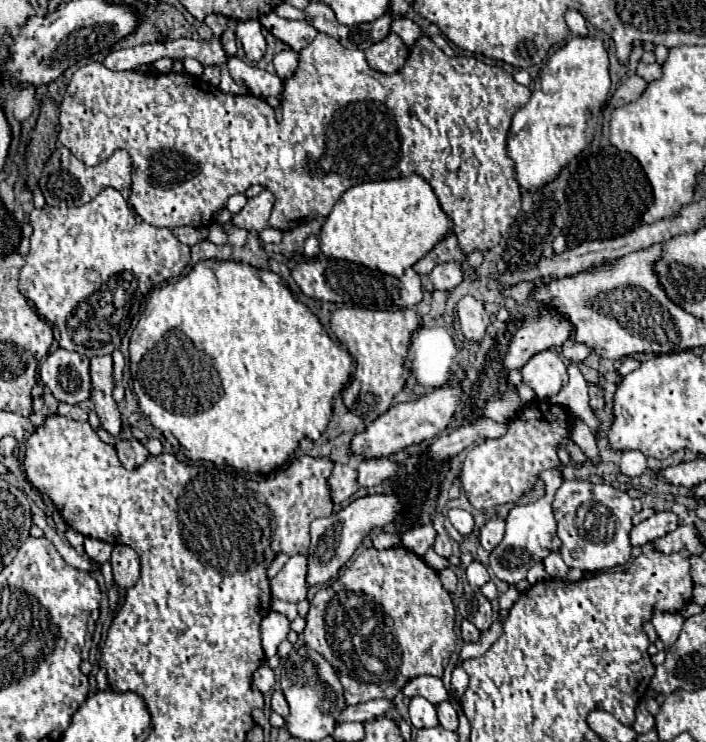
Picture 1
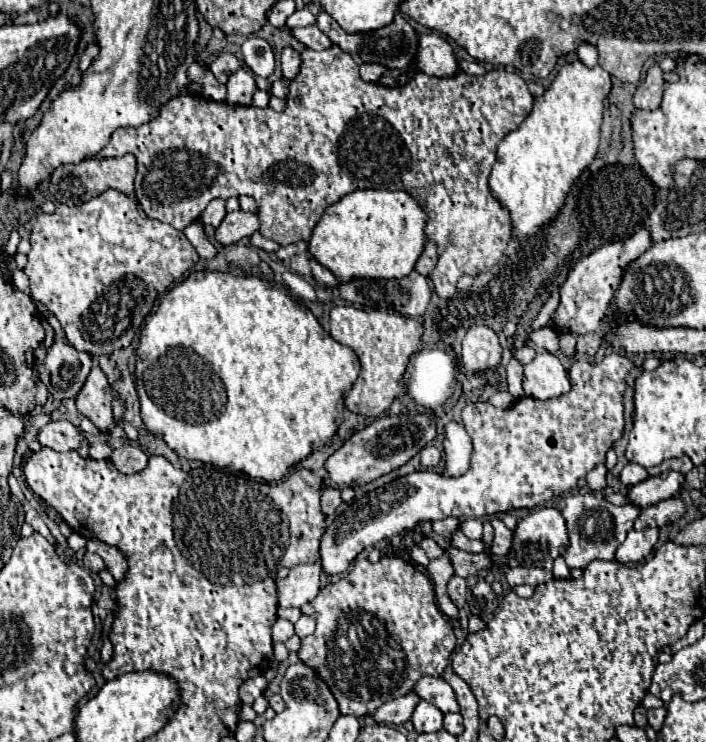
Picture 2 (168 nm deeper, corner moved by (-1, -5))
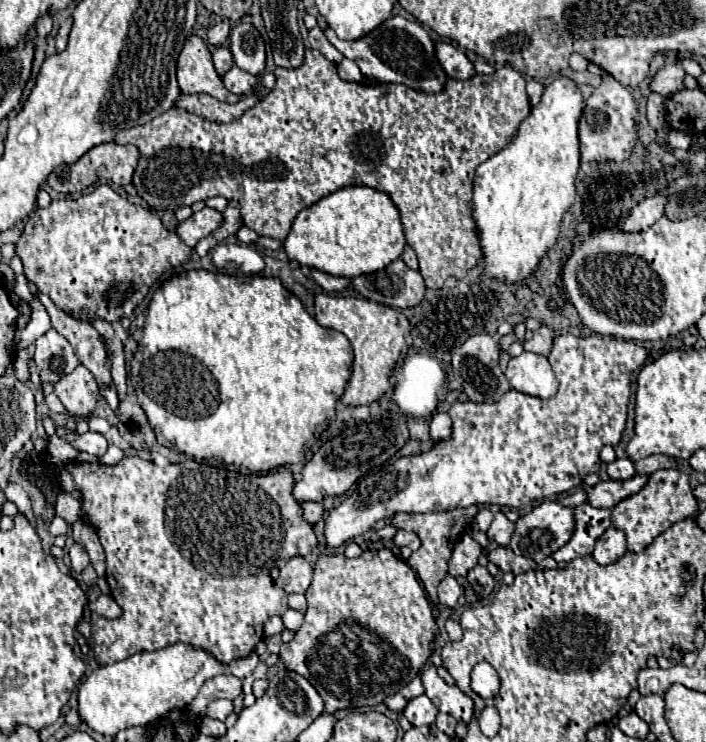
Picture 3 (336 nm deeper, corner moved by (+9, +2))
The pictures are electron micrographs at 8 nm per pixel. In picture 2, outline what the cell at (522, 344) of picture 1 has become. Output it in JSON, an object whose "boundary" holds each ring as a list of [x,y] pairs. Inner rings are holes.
{"boundary":[[[638,227],[634,231],[634,235],[630,235],[628,239],[606,243],[600,249],[596,249],[594,253],[590,253],[588,257],[584,257],[582,261],[578,261],[576,267],[568,273],[566,283],[560,287],[560,305],[558,305],[556,313],[552,315],[556,319],[556,327],[566,327],[578,335],[584,335],[590,331],[600,331],[604,311],[622,281],[624,267],[630,261],[638,259],[650,245],[652,245],[652,237],[650,237],[648,229]]]}

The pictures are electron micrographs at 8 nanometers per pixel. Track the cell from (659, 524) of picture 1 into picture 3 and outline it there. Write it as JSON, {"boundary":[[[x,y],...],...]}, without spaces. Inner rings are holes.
{"boundary":[[[612,526],[612,528],[608,528],[608,530],[598,538],[592,556],[594,556],[596,562],[600,562],[600,564],[604,566],[604,564],[616,562],[626,550],[628,550],[628,546],[626,546],[626,534],[624,534],[622,530],[616,530],[616,528]]]}

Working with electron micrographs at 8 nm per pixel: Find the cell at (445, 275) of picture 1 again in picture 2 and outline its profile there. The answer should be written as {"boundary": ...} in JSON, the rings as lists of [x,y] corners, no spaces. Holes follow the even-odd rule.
{"boundary":[[[336,45],[322,53],[304,51],[302,55],[316,57],[304,59],[300,73],[290,81],[288,105],[282,113],[270,107],[232,107],[180,95],[160,107],[158,119],[138,129],[116,129],[110,143],[94,157],[102,159],[132,153],[138,159],[136,199],[140,207],[150,219],[158,219],[180,231],[196,221],[212,199],[250,195],[258,203],[260,233],[278,245],[308,241],[324,209],[340,197],[356,189],[372,189],[378,181],[382,181],[386,189],[398,191],[402,181],[402,189],[426,211],[428,221],[424,233],[438,247],[438,263],[430,275],[438,297],[450,299],[462,275],[476,277],[492,269],[504,255],[512,237],[512,221],[508,211],[492,197],[488,175],[502,137],[518,129],[532,111],[534,97],[526,81],[516,73],[500,73],[494,69],[482,77],[462,71],[448,79],[418,73],[406,85],[384,87],[362,81],[354,59]]]}

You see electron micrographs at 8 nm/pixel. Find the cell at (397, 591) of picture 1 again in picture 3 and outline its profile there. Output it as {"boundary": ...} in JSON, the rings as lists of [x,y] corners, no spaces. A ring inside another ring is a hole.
{"boundary":[[[382,548],[382,550],[366,550],[360,558],[354,558],[354,560],[346,558],[344,554],[322,554],[318,558],[316,566],[314,566],[314,580],[312,580],[310,588],[306,590],[306,600],[308,600],[308,610],[306,610],[304,624],[296,632],[294,640],[288,642],[288,644],[282,644],[282,648],[280,648],[282,650],[282,662],[284,662],[284,666],[288,670],[298,672],[300,676],[304,676],[318,690],[318,694],[324,700],[324,710],[330,712],[330,714],[332,712],[338,712],[338,710],[346,710],[346,708],[362,708],[362,706],[374,708],[376,704],[382,704],[386,696],[392,696],[402,686],[406,686],[424,668],[424,664],[432,656],[430,642],[434,642],[438,638],[438,624],[434,620],[434,614],[432,614],[432,606],[428,602],[428,596],[426,596],[424,588],[420,586],[414,570],[404,560],[398,560],[386,548]]]}

